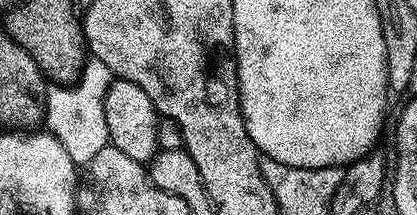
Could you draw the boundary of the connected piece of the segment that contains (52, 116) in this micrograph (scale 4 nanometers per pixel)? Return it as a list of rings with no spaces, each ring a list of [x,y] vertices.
[[[89,57],[81,71],[81,78],[72,85],[53,85],[45,92],[44,126],[48,134],[53,135],[67,149],[67,157],[71,157],[74,165],[84,165],[99,153],[99,149],[110,146],[107,133],[107,119],[103,113],[103,101],[109,84],[114,76],[103,65],[103,61]]]

